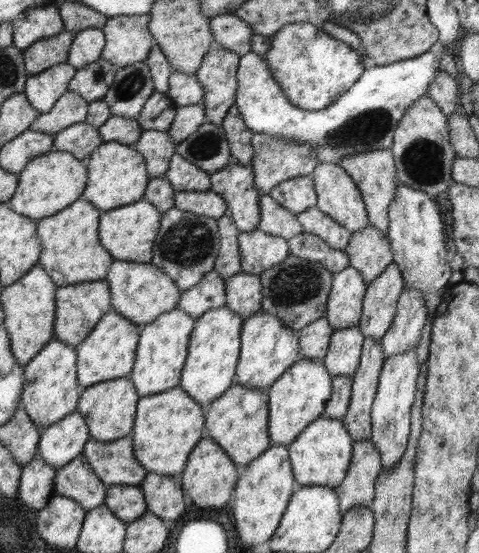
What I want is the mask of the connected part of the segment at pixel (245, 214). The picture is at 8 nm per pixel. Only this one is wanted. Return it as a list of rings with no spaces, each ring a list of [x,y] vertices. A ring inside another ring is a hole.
[[[231,161],[224,169],[210,176],[210,190],[221,195],[227,203],[227,213],[234,219],[235,226],[242,231],[254,231],[260,223],[259,191],[254,187],[253,167]]]

